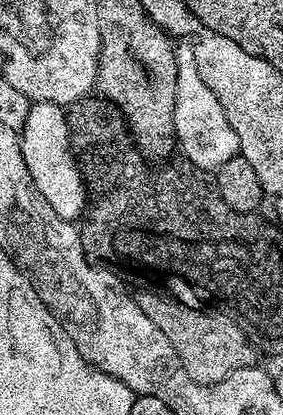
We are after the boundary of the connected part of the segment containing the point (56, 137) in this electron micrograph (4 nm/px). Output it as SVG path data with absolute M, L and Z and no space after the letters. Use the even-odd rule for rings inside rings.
M32 103L29 117L25 117L25 125L19 135L19 144L29 177L43 199L49 201L53 211L62 219L78 220L87 210L89 196L75 152L71 150L66 110L58 103Z

